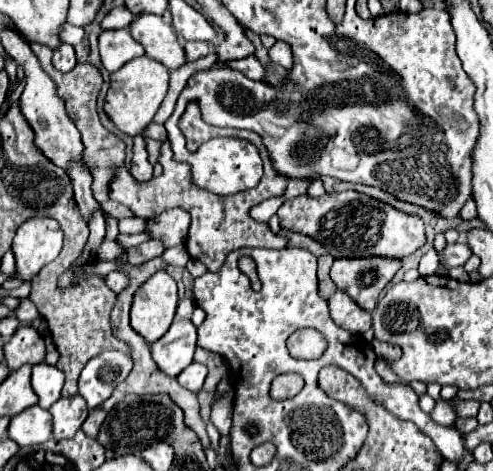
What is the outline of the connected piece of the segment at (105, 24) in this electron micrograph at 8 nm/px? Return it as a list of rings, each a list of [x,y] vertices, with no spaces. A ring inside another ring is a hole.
[[[113,7],[101,21],[101,29],[123,29],[133,21],[133,15],[125,7]]]

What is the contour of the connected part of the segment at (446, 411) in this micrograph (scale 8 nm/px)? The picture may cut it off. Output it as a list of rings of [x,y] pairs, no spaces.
[[[437,401],[431,412],[434,421],[441,425],[449,426],[455,423],[457,415],[452,405],[446,401]]]

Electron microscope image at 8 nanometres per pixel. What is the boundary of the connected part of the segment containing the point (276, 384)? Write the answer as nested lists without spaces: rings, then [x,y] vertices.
[[[279,375],[273,383],[271,383],[271,397],[273,399],[285,399],[285,397],[293,397],[301,391],[303,387],[303,379],[299,375]]]

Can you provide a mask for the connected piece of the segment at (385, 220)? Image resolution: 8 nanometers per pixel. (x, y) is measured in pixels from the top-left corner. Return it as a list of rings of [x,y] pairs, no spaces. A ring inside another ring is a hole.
[[[353,189],[341,191],[341,193],[325,193],[321,197],[309,197],[307,193],[303,193],[299,197],[287,199],[279,207],[277,215],[285,229],[311,235],[335,259],[371,257],[371,255],[403,259],[427,243],[421,217],[403,213],[391,207],[389,203],[383,203],[375,197],[363,195]],[[381,225],[383,225],[383,231],[381,231]]]

